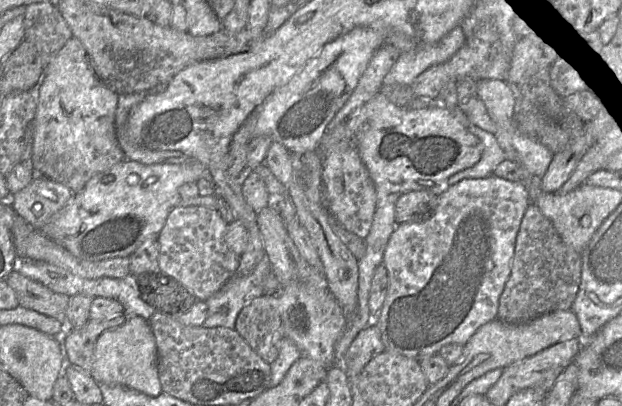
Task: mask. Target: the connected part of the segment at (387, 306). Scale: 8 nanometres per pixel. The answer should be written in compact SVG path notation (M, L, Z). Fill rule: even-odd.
M493 175L484 179L463 180L438 195L436 210L428 220L400 224L391 235L383 257L383 265L387 268L389 276L388 293L382 309L372 323L380 330L384 351L416 360L438 354L439 350L447 344L464 345L481 326L497 319L500 296L511 274L516 237L522 218L531 203L528 191L521 182L510 182Z

